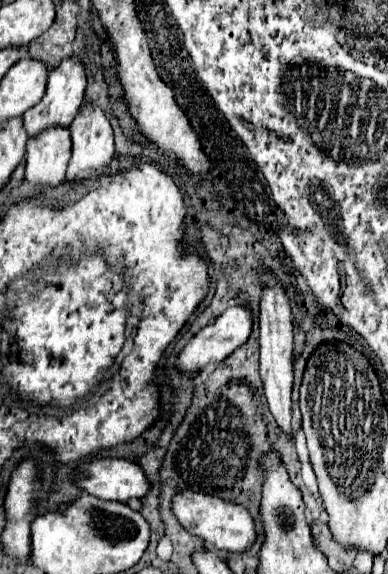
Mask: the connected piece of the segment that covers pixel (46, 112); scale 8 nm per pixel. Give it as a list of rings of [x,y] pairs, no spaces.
[[[76,56],[64,58],[56,68],[50,70],[46,94],[40,100],[40,104],[36,104],[34,108],[30,108],[24,114],[24,128],[26,128],[26,132],[30,136],[34,136],[36,132],[42,132],[44,128],[50,128],[52,124],[60,124],[60,126],[68,128],[70,122],[74,120],[80,104],[82,104],[84,90],[86,90],[86,70],[84,70],[84,64]]]

